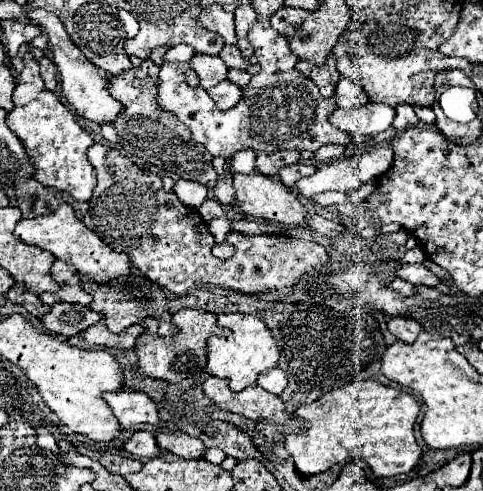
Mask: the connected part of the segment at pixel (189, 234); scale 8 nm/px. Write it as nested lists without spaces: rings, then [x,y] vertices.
[[[100,143],[88,149],[88,159],[98,173],[98,185],[88,201],[90,209],[84,217],[84,225],[98,233],[108,247],[126,253],[132,265],[148,279],[176,295],[184,295],[196,287],[222,285],[224,289],[250,289],[250,293],[272,295],[272,291],[290,289],[292,281],[324,277],[326,269],[332,267],[322,245],[288,235],[228,233],[226,241],[234,245],[236,253],[226,261],[216,259],[212,255],[212,233],[198,211],[180,205],[174,193],[164,191],[156,173],[144,173],[116,149]]]

